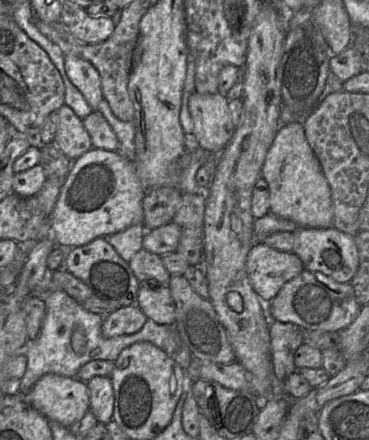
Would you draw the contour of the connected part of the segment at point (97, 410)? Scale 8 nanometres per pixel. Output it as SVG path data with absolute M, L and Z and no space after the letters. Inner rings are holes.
M96 376L87 383L89 392L89 410L98 423L107 424L113 418L114 390L111 377Z

